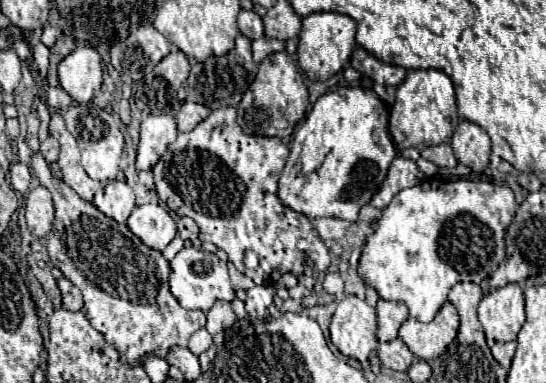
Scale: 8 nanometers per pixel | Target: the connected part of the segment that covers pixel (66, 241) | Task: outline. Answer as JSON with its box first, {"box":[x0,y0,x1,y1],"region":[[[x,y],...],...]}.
{"box":[32,152,206,364],"region":[[[40,152],[32,154],[32,170],[54,198],[54,226],[46,236],[50,260],[82,290],[82,314],[90,324],[104,334],[130,364],[142,364],[144,354],[164,358],[172,346],[186,346],[188,338],[206,326],[206,314],[202,310],[184,310],[170,294],[168,260],[164,260],[158,250],[148,248],[138,236],[132,240],[132,234],[124,234],[116,220],[108,220],[108,216],[100,214],[90,202],[76,196],[68,184],[52,178]]]}

